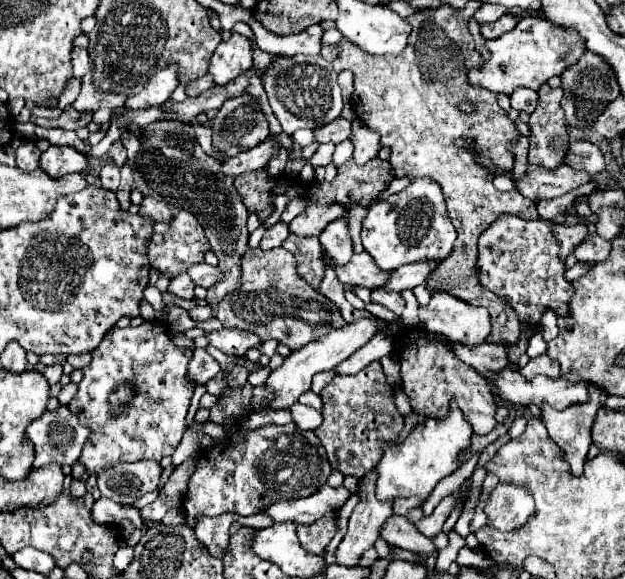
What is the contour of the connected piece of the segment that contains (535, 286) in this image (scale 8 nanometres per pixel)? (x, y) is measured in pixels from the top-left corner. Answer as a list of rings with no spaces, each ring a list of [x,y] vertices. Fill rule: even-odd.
[[[504,213],[478,239],[480,283],[504,297],[518,311],[522,323],[532,321],[536,325],[546,307],[558,315],[568,315],[568,301],[574,295],[574,287],[564,279],[564,263],[558,259],[558,243],[550,229],[552,223],[554,219],[524,221]]]

